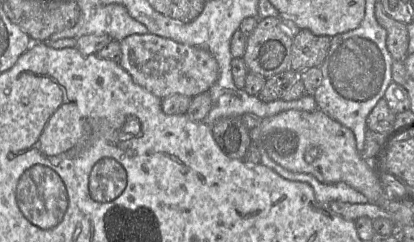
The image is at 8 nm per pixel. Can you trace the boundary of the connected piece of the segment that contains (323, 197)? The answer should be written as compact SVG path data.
M261 150L260 163L272 169L287 180L305 182L313 190L317 201L320 203L329 203L331 201L343 201L353 204L367 203L368 199L362 193L352 188L344 182L334 184L322 183L311 174L298 173L288 170L274 162L268 154Z

